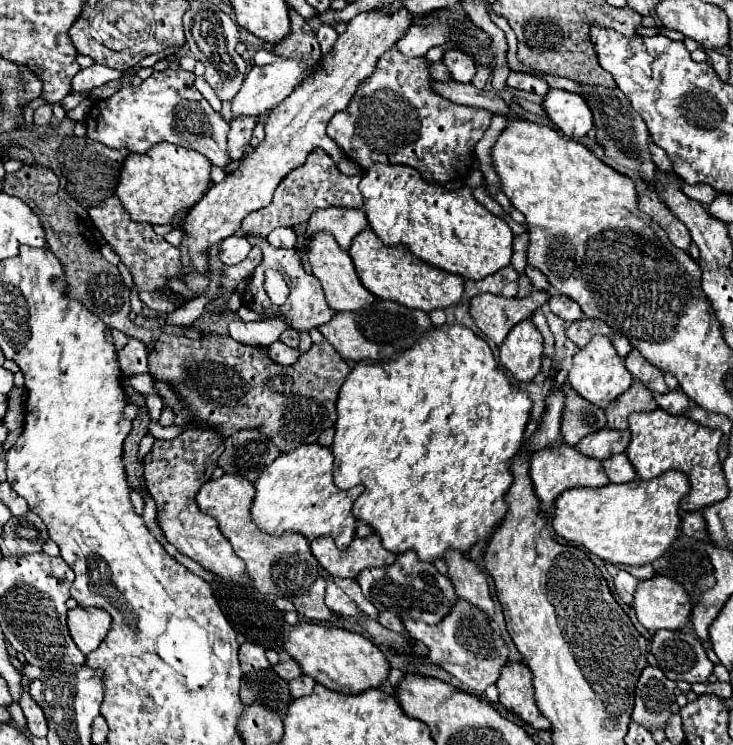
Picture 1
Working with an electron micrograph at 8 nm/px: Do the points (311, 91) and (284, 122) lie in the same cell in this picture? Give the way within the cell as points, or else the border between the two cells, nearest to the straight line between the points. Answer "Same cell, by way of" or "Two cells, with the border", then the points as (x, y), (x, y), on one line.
Same cell, by way of (293, 104)

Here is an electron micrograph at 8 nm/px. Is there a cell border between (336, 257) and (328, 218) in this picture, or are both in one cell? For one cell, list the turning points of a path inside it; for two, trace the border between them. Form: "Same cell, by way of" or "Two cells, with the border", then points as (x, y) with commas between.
Two cells, with the border (313, 274), (313, 268), (309, 263), (308, 255), (309, 242), (313, 235), (327, 232), (335, 238), (335, 241), (343, 251), (349, 252)

